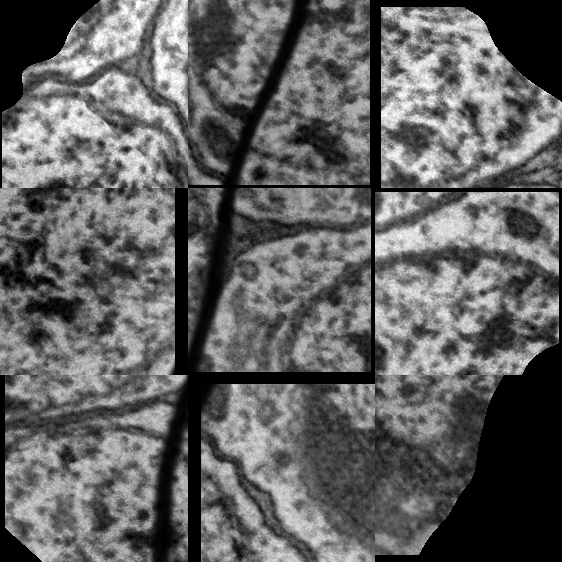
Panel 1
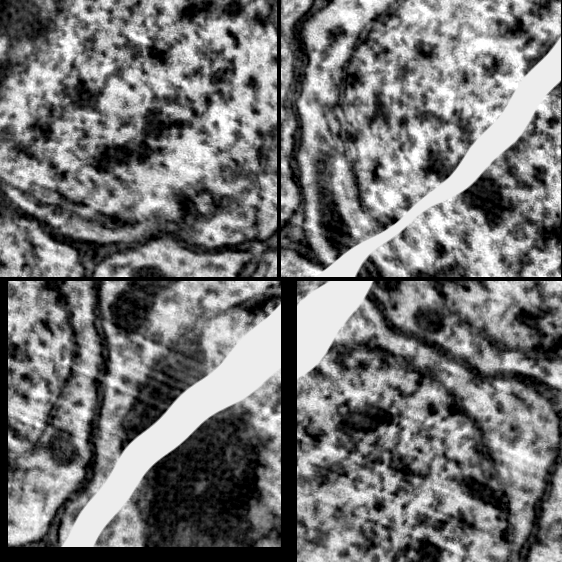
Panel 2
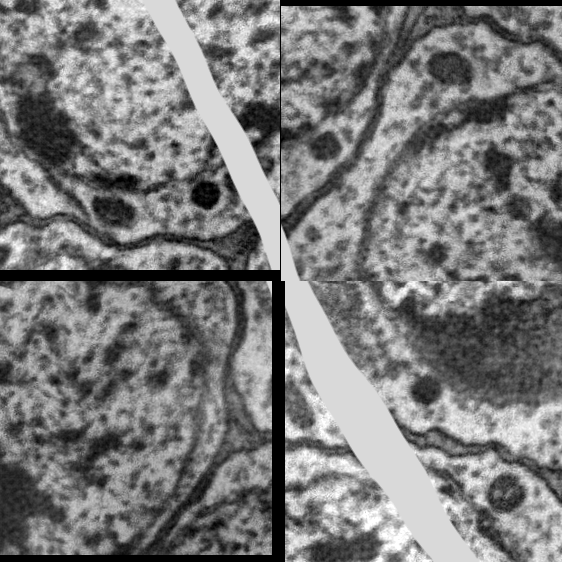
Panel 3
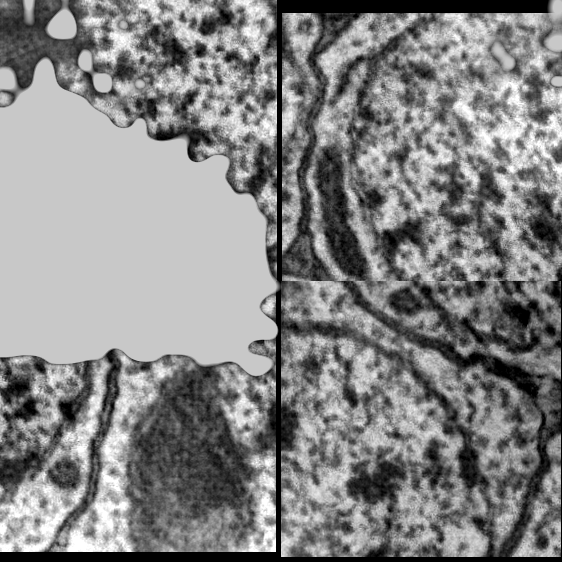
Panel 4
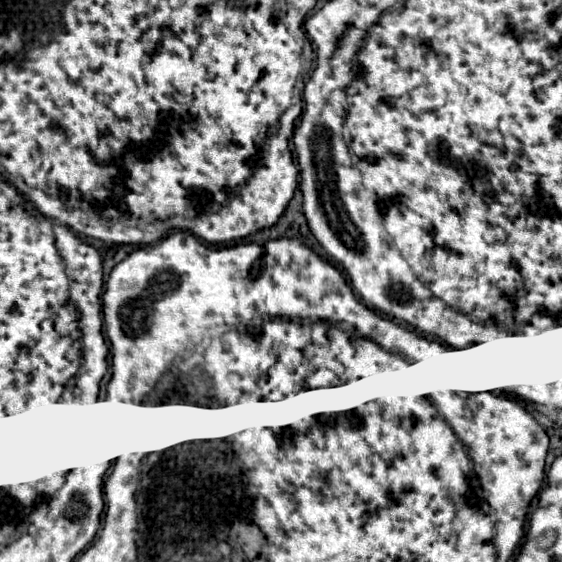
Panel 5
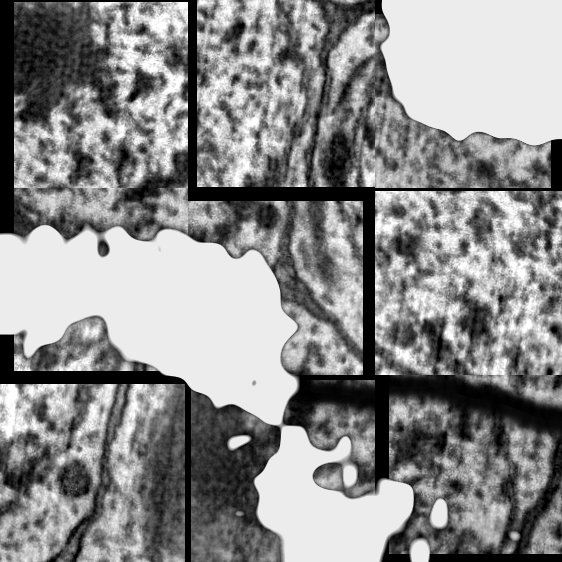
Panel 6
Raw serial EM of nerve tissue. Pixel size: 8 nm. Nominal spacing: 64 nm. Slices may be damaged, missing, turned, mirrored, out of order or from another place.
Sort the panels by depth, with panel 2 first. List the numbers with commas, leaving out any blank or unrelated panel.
2, 5, 4, 6, 1, 3

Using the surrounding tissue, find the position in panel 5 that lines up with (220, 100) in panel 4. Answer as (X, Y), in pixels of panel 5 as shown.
(219, 80)

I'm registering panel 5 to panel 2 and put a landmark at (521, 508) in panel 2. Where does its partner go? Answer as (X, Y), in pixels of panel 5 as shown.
(506, 519)

